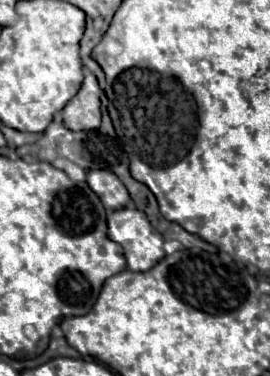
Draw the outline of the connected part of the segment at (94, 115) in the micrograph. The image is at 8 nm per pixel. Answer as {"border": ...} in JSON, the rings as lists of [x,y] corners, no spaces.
{"border":[[[84,67],[80,91],[62,109],[64,125],[72,131],[92,131],[100,127],[100,87],[94,73]]]}

